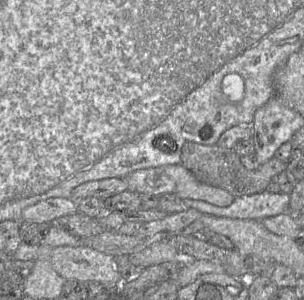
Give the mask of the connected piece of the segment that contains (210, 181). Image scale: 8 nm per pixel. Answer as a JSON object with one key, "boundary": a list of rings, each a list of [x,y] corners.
{"boundary":[[[186,142],[181,151],[181,165],[187,168],[200,182],[226,190],[235,198],[263,192],[272,178],[287,170],[288,161],[272,157],[255,170],[248,170],[240,162],[240,156],[233,148],[220,147],[217,144],[203,145]]]}

